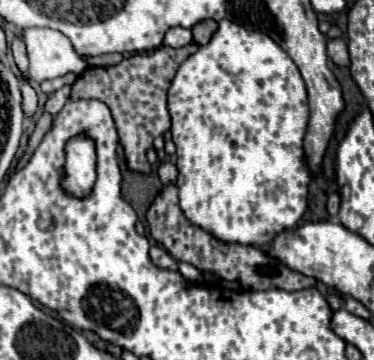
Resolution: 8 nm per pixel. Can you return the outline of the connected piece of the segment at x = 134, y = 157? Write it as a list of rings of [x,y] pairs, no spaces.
[[[161,45],[159,49],[151,53],[141,53],[141,55],[131,55],[123,59],[117,65],[109,67],[87,67],[77,81],[71,85],[71,101],[77,99],[99,99],[103,101],[115,119],[115,127],[119,133],[119,143],[125,149],[125,159],[127,167],[131,171],[139,173],[149,173],[151,165],[145,157],[147,149],[153,145],[153,139],[163,135],[171,127],[171,117],[167,111],[167,89],[169,83],[177,71],[177,67],[195,51],[197,45],[187,45],[181,49],[173,49],[167,45]]]

